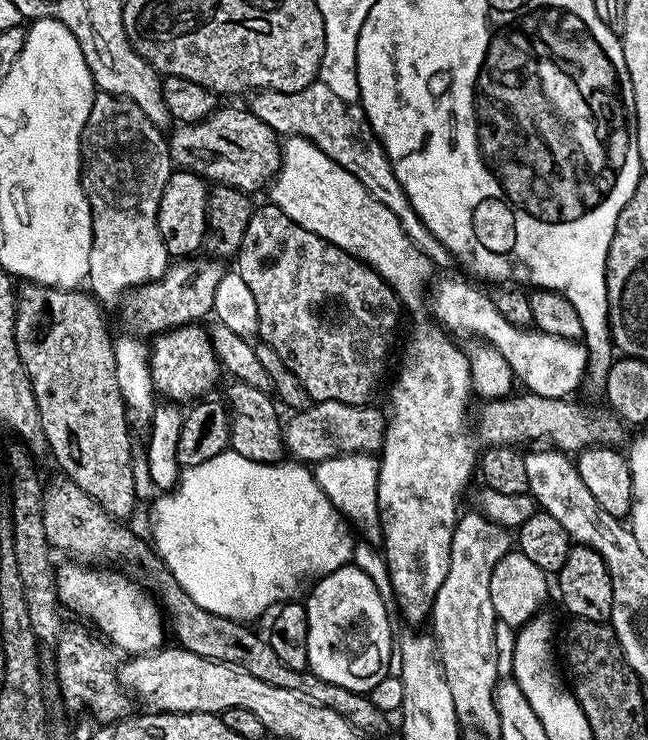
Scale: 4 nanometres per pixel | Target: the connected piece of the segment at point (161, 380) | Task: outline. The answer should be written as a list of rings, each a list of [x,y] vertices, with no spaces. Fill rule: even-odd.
[[[195,322],[171,328],[151,341],[148,365],[152,371],[152,387],[159,395],[161,392],[160,396],[165,401],[199,401],[211,393],[208,391],[215,386],[216,379],[222,376],[220,359],[214,354],[209,329],[199,326],[201,325]]]

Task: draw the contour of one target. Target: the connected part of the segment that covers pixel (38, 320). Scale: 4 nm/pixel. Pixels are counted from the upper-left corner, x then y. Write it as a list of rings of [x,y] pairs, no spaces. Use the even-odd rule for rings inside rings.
[[[21,283],[15,289],[16,293],[16,345],[18,346],[18,354],[24,363],[26,374],[32,383],[34,390],[34,398],[38,402],[38,414],[42,414],[42,430],[46,434],[46,442],[48,443],[47,451],[52,452],[52,456],[56,459],[56,464],[63,475],[69,476],[74,482],[78,482],[78,486],[82,486],[82,490],[86,490],[86,494],[90,494],[90,498],[94,502],[98,502],[98,506],[108,512],[108,515],[117,521],[127,521],[127,516],[136,508],[136,499],[138,493],[136,491],[136,483],[134,482],[134,455],[132,456],[132,432],[128,429],[129,413],[126,411],[126,405],[120,387],[118,386],[118,370],[116,369],[116,359],[114,358],[114,336],[108,333],[108,324],[104,321],[105,309],[95,296],[84,290],[69,290],[67,288],[48,287],[42,284]]]

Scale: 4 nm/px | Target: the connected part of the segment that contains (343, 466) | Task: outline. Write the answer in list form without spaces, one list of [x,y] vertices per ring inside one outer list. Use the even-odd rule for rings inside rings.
[[[355,452],[322,460],[315,465],[314,471],[318,486],[322,486],[326,498],[330,498],[330,502],[336,507],[341,517],[347,520],[359,535],[361,532],[370,543],[379,545],[382,540],[378,510],[379,459],[366,452]]]

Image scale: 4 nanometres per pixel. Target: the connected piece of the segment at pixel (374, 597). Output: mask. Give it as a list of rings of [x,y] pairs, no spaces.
[[[345,566],[334,570],[329,576],[321,576],[311,585],[312,593],[306,599],[308,609],[308,667],[307,671],[318,674],[318,678],[326,678],[326,682],[334,682],[334,686],[346,686],[346,690],[354,690],[365,694],[374,690],[378,682],[385,677],[384,663],[394,656],[394,636],[392,640],[392,624],[388,621],[388,608],[376,589],[376,584],[360,568]]]

